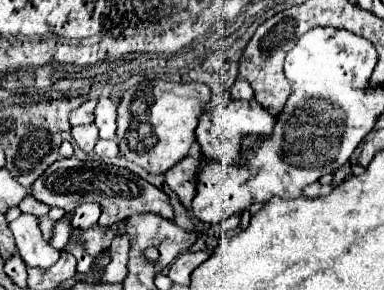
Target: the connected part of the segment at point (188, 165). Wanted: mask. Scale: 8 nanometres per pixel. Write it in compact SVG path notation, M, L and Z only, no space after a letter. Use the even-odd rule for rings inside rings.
M182 158L180 162L176 162L168 174L164 174L166 184L172 188L172 192L178 196L180 204L188 210L192 204L192 198L196 194L196 166L198 160L196 158Z

